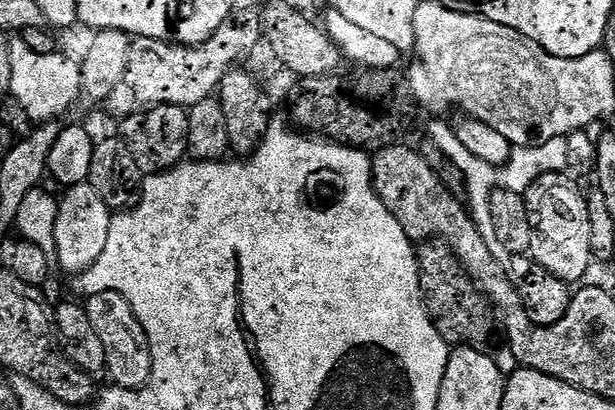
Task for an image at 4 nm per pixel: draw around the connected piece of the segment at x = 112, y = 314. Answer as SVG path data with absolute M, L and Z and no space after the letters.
M95 291L88 296L89 300L84 300L83 306L95 333L99 333L99 341L103 341L105 350L105 371L110 375L112 382L118 387L125 387L128 391L136 391L139 387L144 387L148 383L153 372L153 362L149 352L149 342L147 333L143 329L141 322L135 317L131 305L117 291Z

